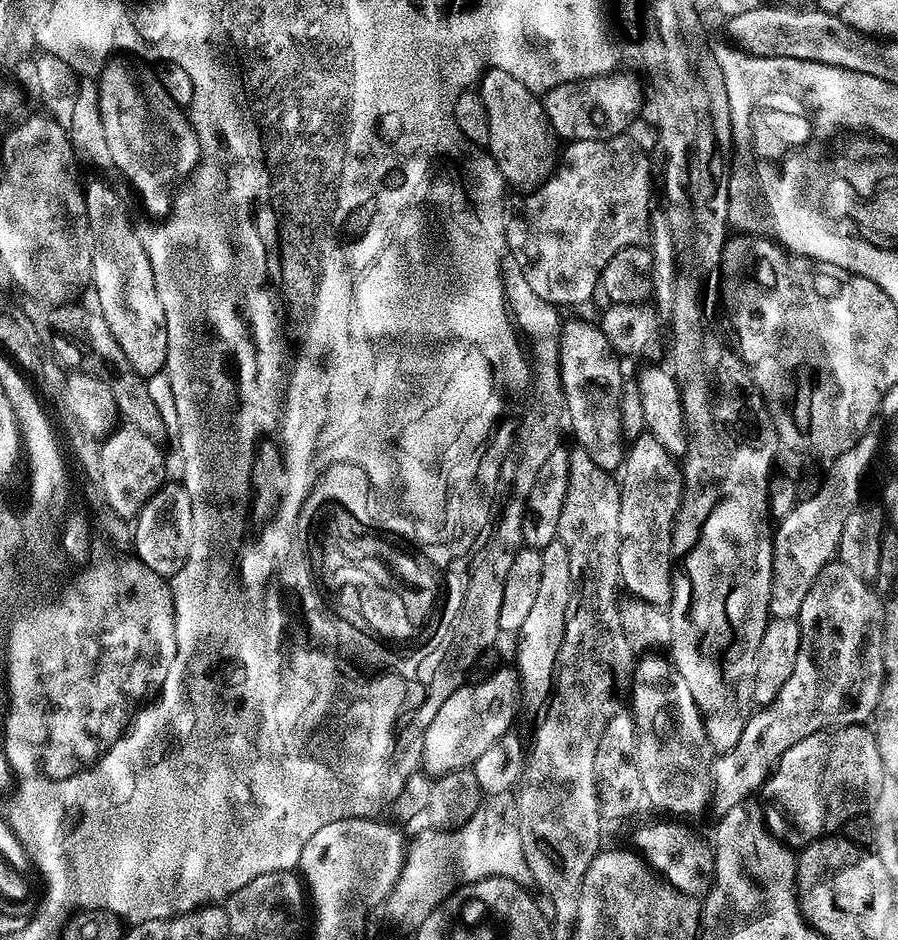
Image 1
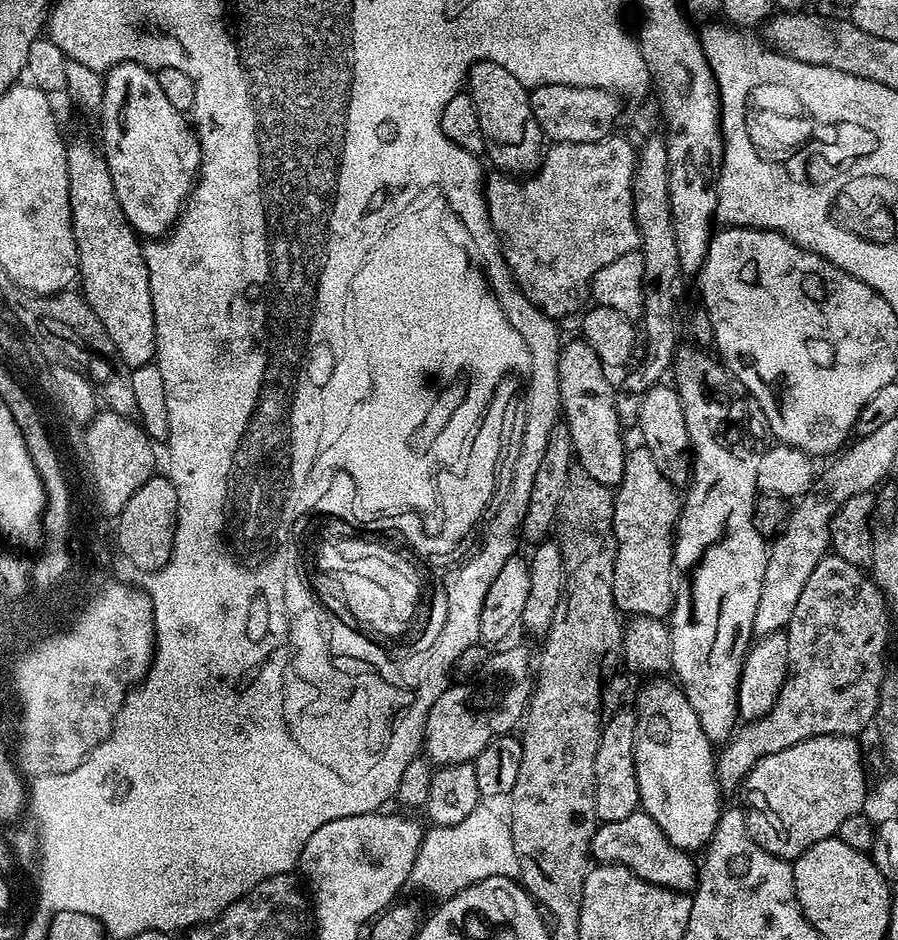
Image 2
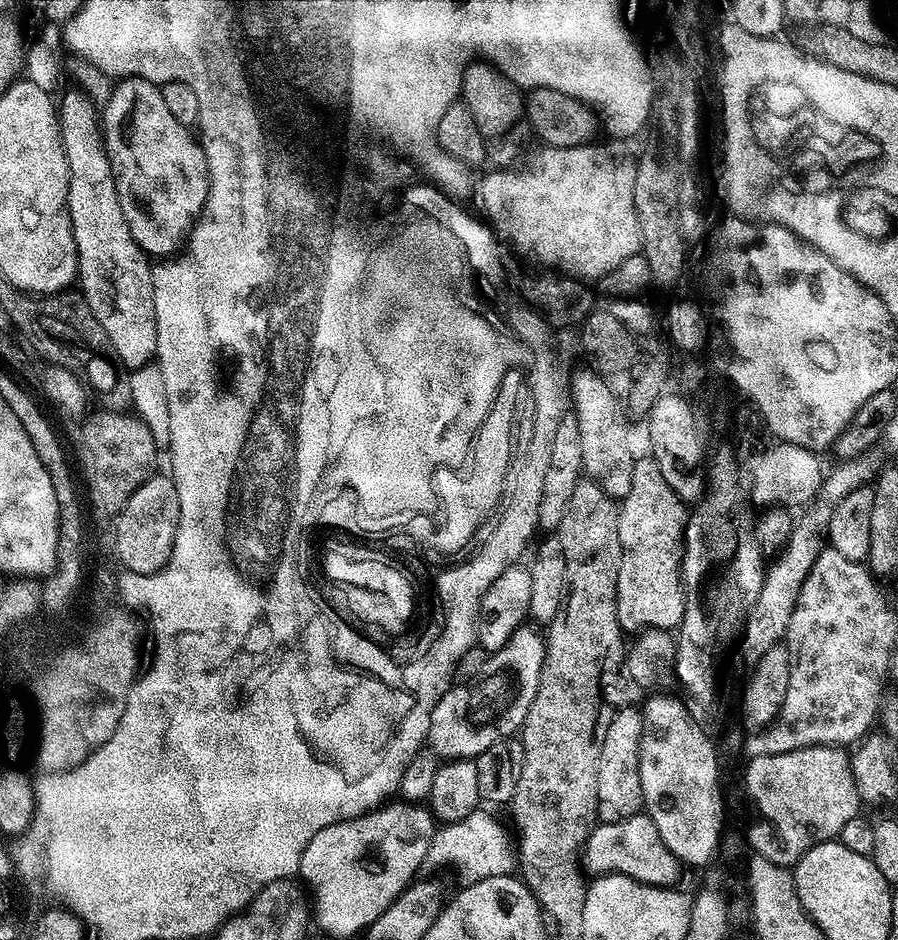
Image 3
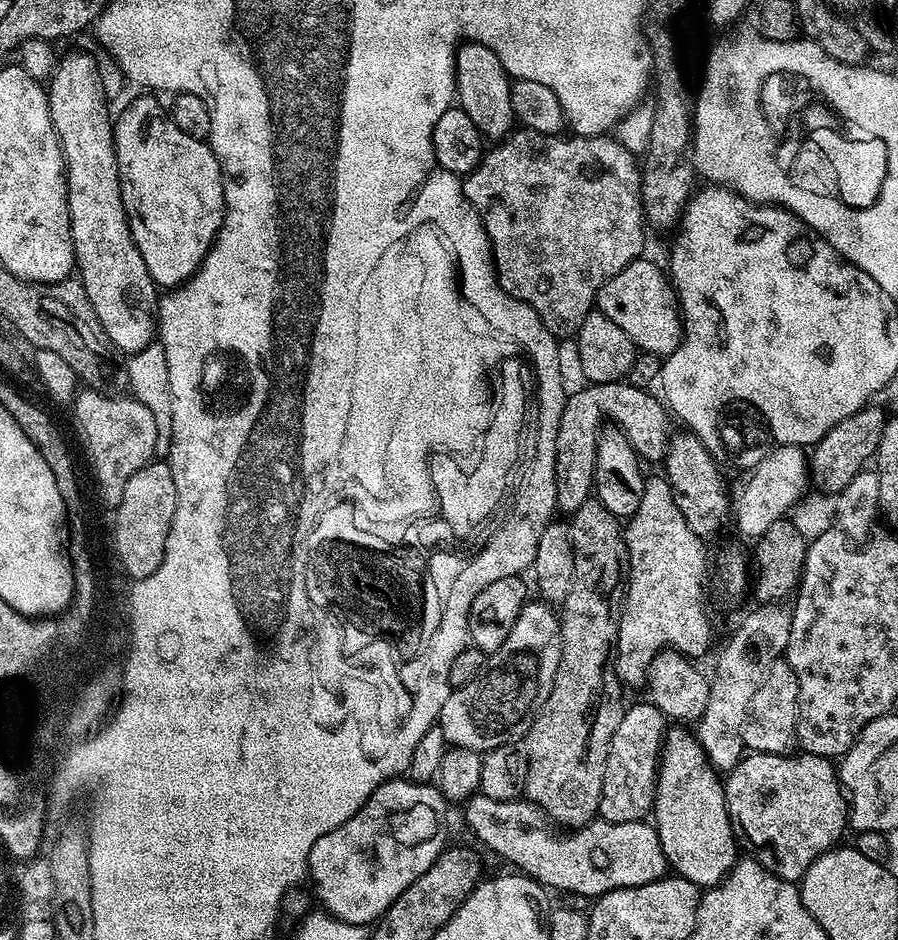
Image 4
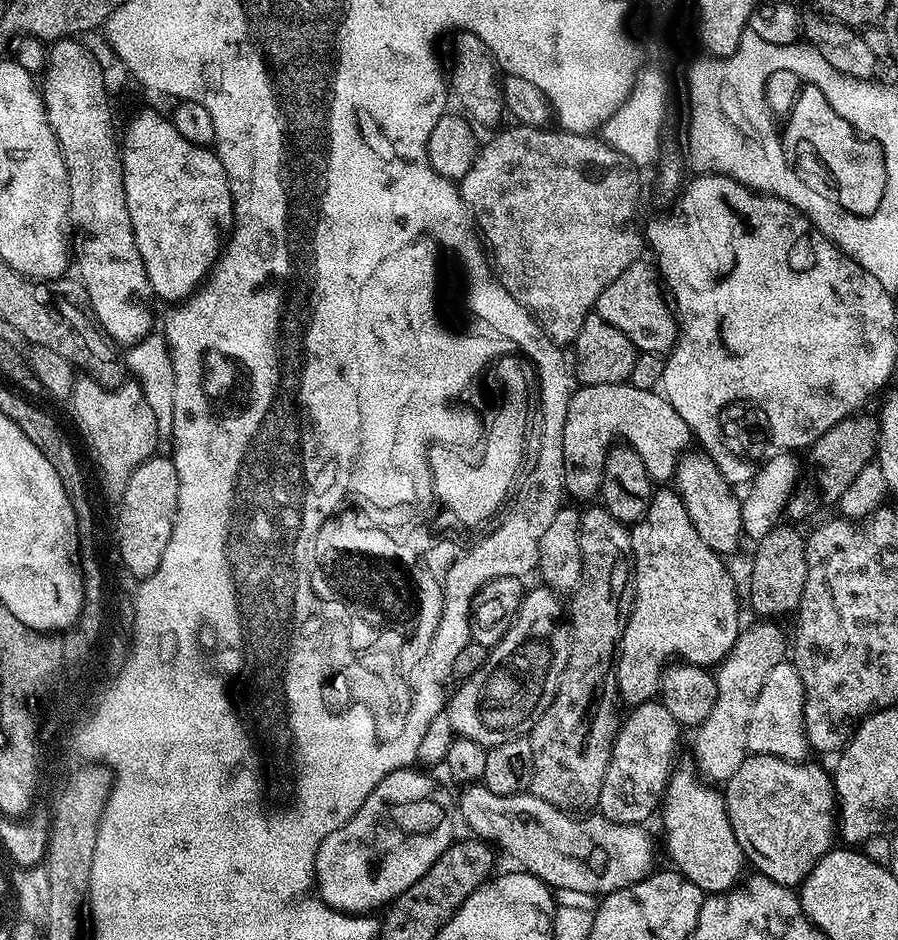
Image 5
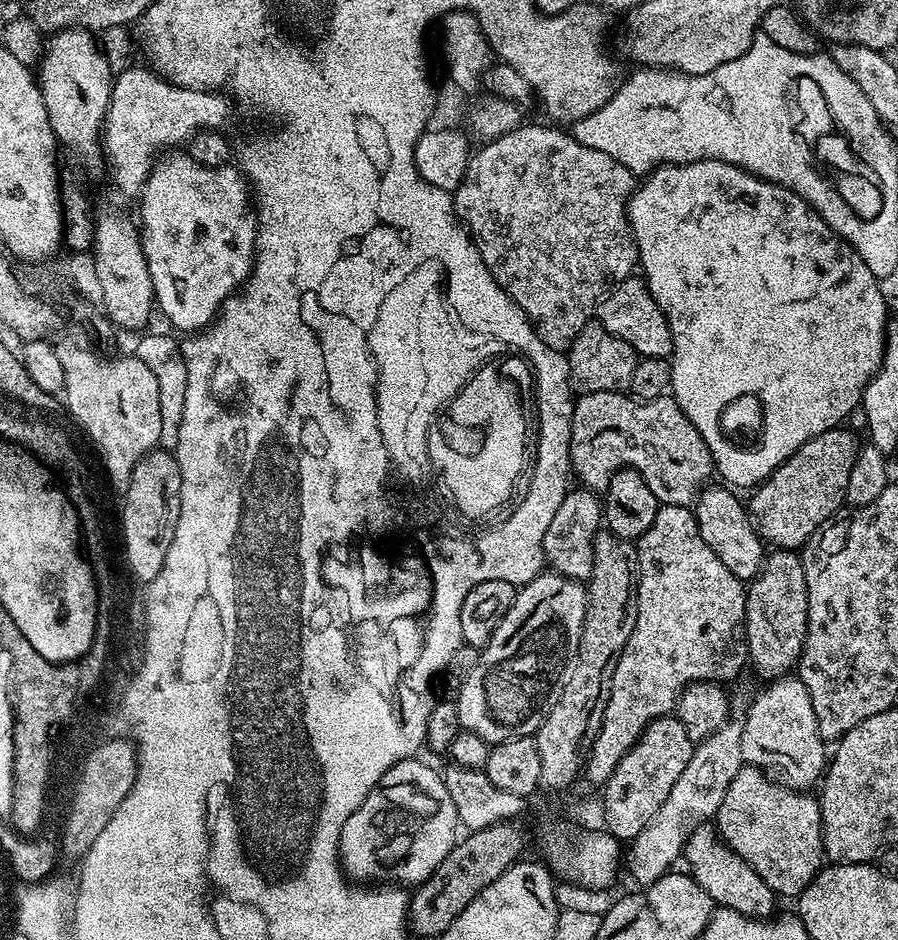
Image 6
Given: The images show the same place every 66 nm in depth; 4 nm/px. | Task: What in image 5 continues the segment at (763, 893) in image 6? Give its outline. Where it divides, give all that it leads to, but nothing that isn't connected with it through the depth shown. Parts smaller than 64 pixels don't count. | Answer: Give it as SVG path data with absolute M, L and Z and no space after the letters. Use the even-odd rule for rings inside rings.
M673 771L668 781L668 790L662 801L662 816L666 824L666 840L668 856L673 860L675 871L681 872L694 886L698 886L705 894L731 892L741 883L740 875L746 869L744 851L738 846L738 838L734 838L734 830L730 826L728 811L724 808L724 797L719 791L702 785L691 771Z

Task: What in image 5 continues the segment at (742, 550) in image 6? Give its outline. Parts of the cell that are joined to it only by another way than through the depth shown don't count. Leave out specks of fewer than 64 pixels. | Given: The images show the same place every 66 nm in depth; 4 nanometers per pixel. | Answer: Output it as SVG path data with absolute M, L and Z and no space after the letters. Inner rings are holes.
M694 450L680 457L674 477L675 491L680 493L680 501L686 506L686 514L690 514L690 522L694 522L694 530L698 530L698 538L710 546L720 557L728 558L731 552L740 548L740 540L745 539L741 497L735 496L733 485L722 478L718 466L703 451Z

